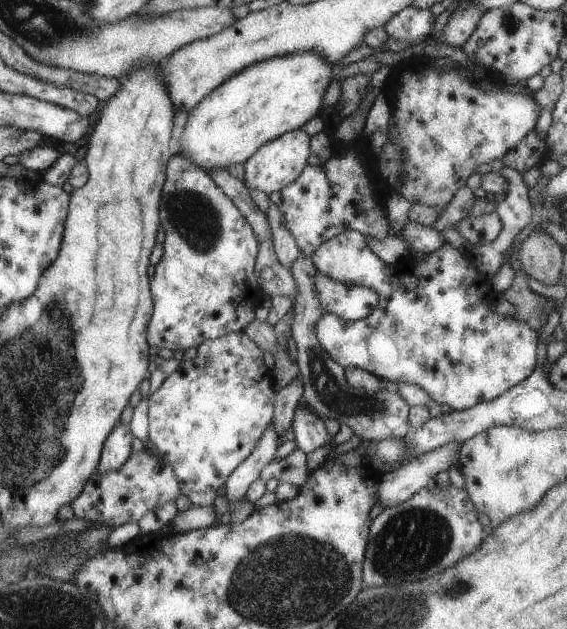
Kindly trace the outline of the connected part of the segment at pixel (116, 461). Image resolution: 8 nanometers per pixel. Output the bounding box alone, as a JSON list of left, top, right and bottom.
[97,422,132,473]

